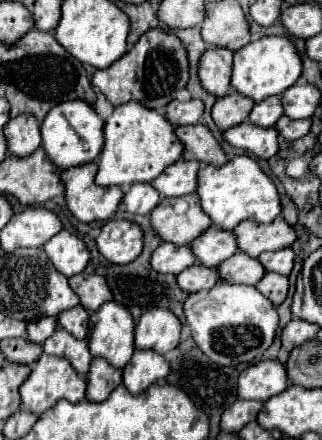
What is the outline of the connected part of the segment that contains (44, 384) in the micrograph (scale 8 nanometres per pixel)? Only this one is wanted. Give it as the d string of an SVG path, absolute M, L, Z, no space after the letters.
M42 353L32 367L32 373L20 387L22 409L40 415L58 399L72 403L84 399L84 379L76 375L66 359L56 359Z

